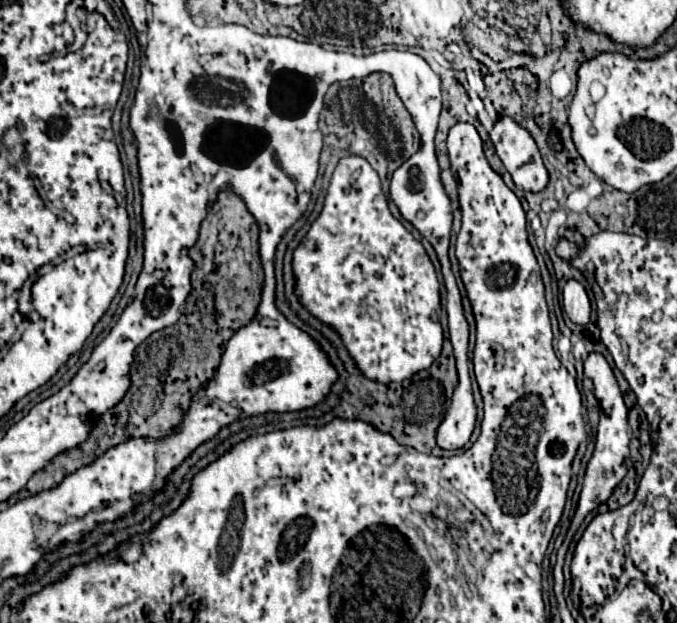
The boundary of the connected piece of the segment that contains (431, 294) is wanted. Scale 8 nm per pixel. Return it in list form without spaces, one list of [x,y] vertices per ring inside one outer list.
[[[350,155],[336,165],[324,209],[294,251],[292,267],[302,305],[340,333],[368,379],[402,382],[438,359],[444,336],[434,265],[422,243],[392,217],[380,177],[364,157]]]

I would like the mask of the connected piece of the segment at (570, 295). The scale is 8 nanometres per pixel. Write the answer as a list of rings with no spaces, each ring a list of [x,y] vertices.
[[[570,279],[564,287],[564,311],[572,323],[588,323],[590,321],[590,299],[582,283]]]

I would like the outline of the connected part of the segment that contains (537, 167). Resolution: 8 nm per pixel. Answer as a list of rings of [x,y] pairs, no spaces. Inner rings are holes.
[[[500,117],[490,133],[498,157],[512,175],[518,189],[538,193],[548,185],[548,171],[540,151],[526,129],[510,117]]]

